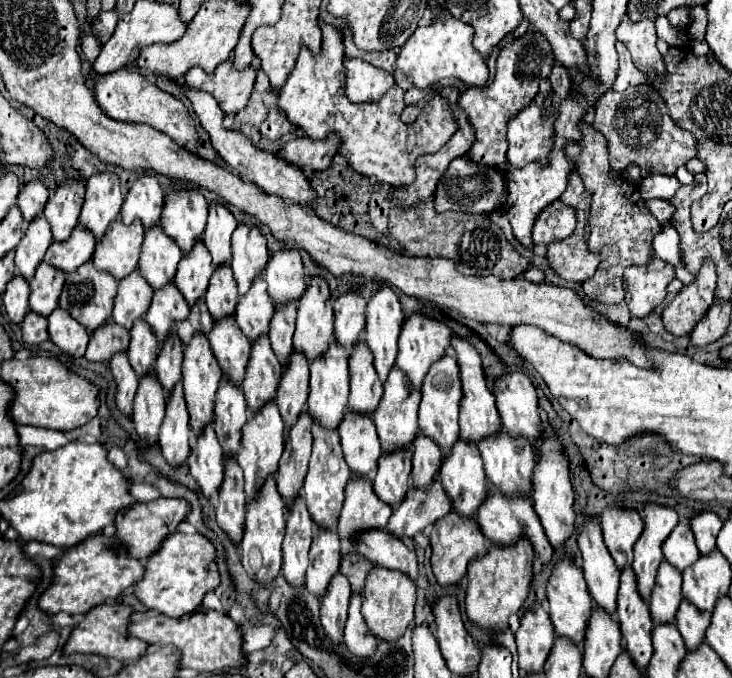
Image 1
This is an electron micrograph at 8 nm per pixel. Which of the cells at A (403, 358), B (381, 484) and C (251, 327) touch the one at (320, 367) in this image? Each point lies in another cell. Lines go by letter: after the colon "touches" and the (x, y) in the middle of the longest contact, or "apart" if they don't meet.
A: apart
B: apart
C: apart

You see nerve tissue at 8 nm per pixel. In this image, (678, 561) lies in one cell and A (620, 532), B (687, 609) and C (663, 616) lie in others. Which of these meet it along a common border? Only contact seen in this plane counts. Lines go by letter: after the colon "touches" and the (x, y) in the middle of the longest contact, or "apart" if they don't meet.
A: apart
B: apart
C: touches (673, 566)

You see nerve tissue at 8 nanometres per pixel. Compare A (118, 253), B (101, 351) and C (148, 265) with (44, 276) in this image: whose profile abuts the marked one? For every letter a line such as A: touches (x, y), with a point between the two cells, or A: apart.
A: apart
B: apart
C: apart

